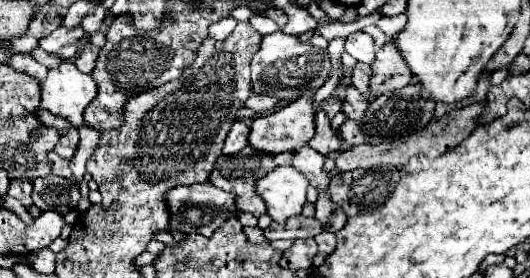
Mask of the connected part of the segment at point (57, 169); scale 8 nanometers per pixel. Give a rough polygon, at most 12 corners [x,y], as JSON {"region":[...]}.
{"region":[[49,152],[53,174],[61,178],[73,178],[69,160]]}

